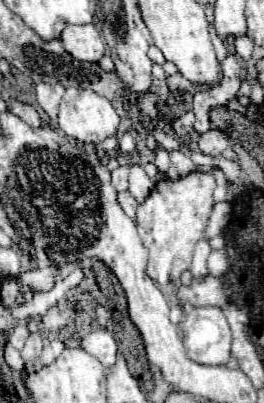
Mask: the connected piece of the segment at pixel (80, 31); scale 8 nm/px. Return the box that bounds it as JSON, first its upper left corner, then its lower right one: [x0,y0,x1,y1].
[61,23,107,63]

